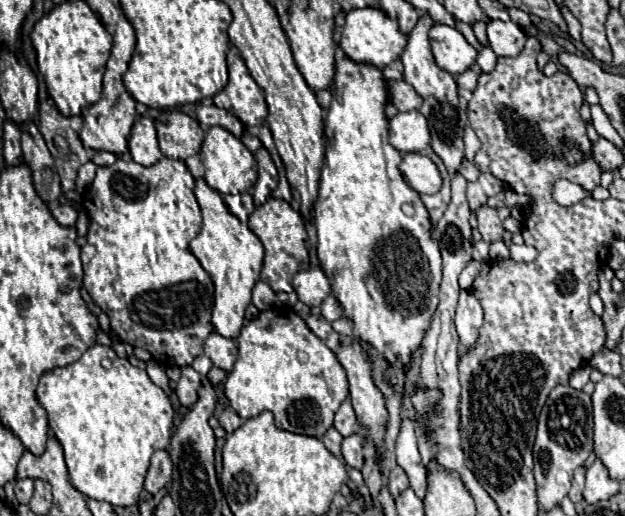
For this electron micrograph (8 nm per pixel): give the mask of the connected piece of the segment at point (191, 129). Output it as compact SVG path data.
M160 111L156 117L156 131L160 151L172 159L196 155L204 139L200 123L182 111Z

